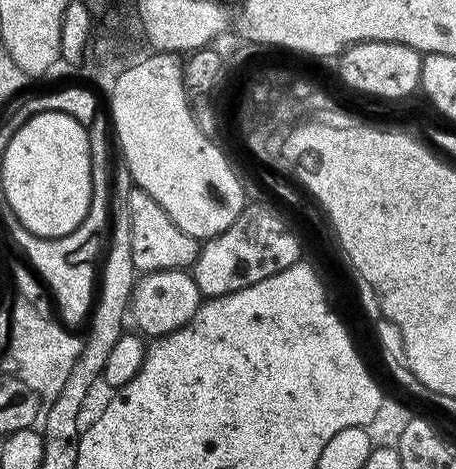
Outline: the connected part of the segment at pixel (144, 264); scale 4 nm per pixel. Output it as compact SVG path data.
M137 186L131 187L131 189L126 196L124 210L130 219L132 262L135 269L142 274L160 270L176 270L177 268L193 269L198 257L199 241L184 234L184 230L180 230L180 226L176 226L176 222L172 222L172 218L168 218L164 206L160 206L160 202L156 202L156 198L152 198L152 194L148 194Z

